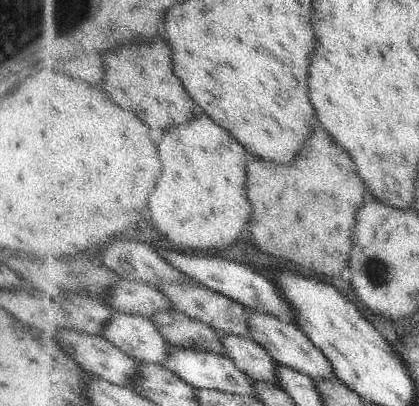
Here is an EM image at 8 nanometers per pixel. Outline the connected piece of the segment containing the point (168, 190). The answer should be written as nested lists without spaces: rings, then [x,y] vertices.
[[[204,110],[202,112],[198,112],[198,116],[192,120],[192,122],[186,122],[186,124],[182,124],[182,126],[174,126],[174,128],[170,128],[168,132],[166,132],[166,136],[164,136],[164,140],[162,140],[162,144],[160,144],[160,156],[164,158],[164,174],[160,176],[160,182],[158,182],[158,186],[156,186],[156,192],[152,194],[152,198],[150,198],[150,210],[152,210],[152,214],[154,214],[154,222],[158,224],[158,228],[162,230],[162,234],[166,236],[166,238],[179,246],[182,251],[186,252],[210,252],[213,254],[222,255],[223,250],[228,250],[232,244],[236,244],[240,238],[242,238],[242,234],[244,234],[244,228],[246,228],[246,224],[250,222],[250,218],[252,218],[252,212],[254,212],[254,208],[252,208],[252,202],[250,202],[250,198],[248,198],[248,172],[246,172],[246,168],[248,168],[248,150],[246,150],[246,146],[232,134],[232,132],[228,132],[226,128],[222,128],[216,120],[212,120]]]

